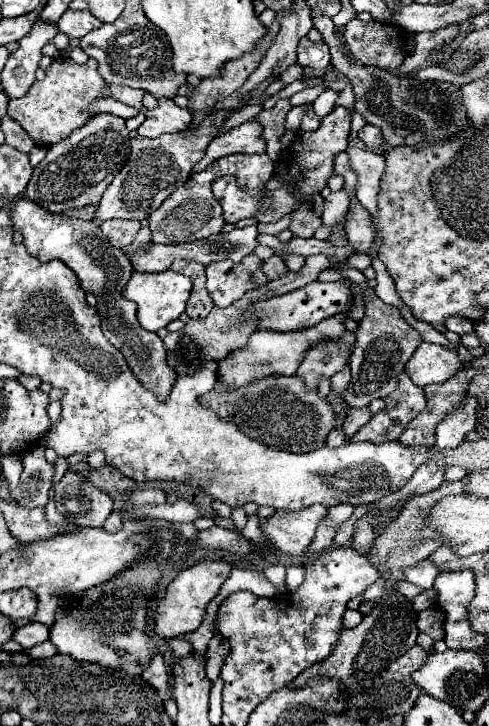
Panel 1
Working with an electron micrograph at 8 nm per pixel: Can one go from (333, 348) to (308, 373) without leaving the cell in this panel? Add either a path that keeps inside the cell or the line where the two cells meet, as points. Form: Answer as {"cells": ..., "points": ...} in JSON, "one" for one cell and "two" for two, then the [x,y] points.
{"cells":"one","points":[[308,364]]}

